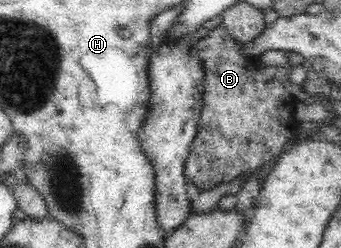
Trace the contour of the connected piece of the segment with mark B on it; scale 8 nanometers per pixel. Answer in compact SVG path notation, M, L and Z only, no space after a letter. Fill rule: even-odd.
M222 25L200 40L200 49L196 55L203 62L203 109L190 154L185 160L184 175L199 190L210 190L218 184L233 181L244 172L257 172L235 195L235 209L250 215L265 176L274 168L274 162L283 152L284 144L292 145L293 140L302 139L297 133L300 126L293 116L296 99L284 87L286 74L280 70L276 72L276 67L266 66L262 66L262 72L258 72L258 64L252 66L252 62L244 58L240 44L227 34ZM270 82L272 98L260 100L270 94Z

